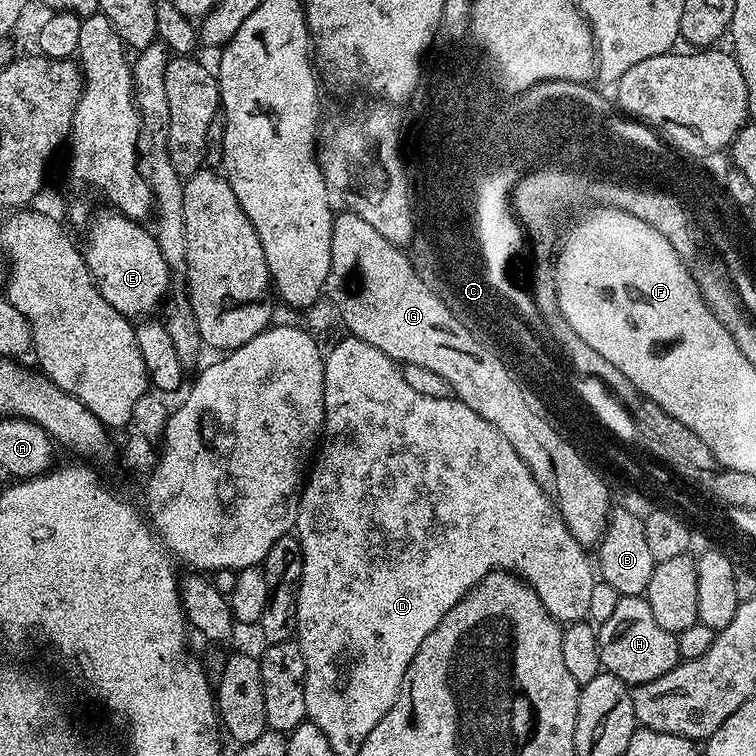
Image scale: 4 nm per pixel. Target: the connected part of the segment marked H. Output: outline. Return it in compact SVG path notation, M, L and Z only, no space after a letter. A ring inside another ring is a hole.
M621 596L618 606L611 612L610 618L606 618L606 622L602 622L598 626L596 637L598 638L601 669L614 674L629 686L654 682L658 678L662 678L662 674L674 670L674 666L681 661L676 636L662 630L662 626L658 626L658 622L654 622L654 614L644 596Z

